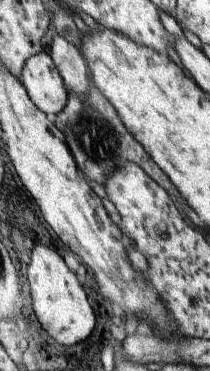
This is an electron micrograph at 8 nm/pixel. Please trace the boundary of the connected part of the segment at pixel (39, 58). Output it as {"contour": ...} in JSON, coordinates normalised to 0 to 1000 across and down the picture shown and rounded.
{"contour":[[[224,132],[143,151],[114,167],[95,216],[138,261],[243,323],[262,323],[276,305],[310,294],[329,253],[314,248],[310,221],[295,221],[295,202],[257,178],[252,154]]]}

